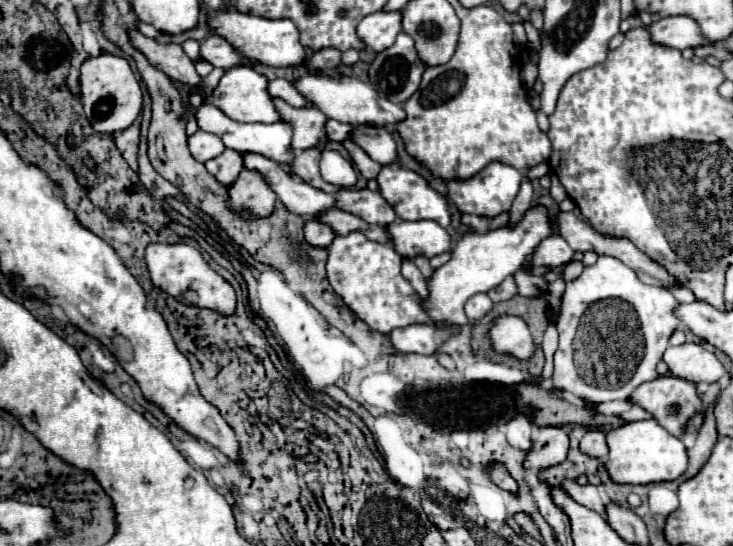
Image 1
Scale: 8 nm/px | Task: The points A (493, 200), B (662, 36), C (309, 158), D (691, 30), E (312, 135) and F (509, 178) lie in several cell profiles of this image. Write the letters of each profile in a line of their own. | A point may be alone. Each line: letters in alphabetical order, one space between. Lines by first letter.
A F
B D
C
E

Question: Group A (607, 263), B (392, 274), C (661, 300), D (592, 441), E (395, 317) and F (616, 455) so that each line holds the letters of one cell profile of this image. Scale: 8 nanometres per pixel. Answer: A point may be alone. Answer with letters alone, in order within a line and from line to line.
A C
B E
D
F

